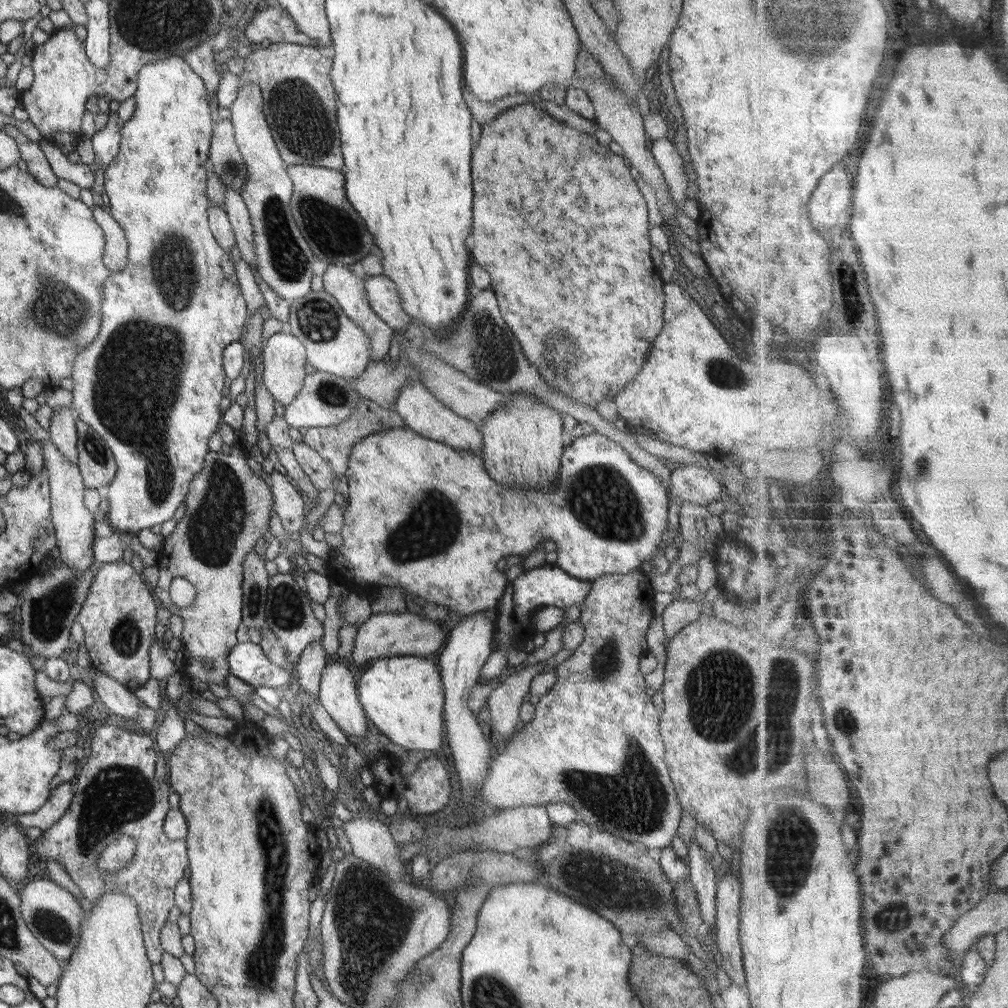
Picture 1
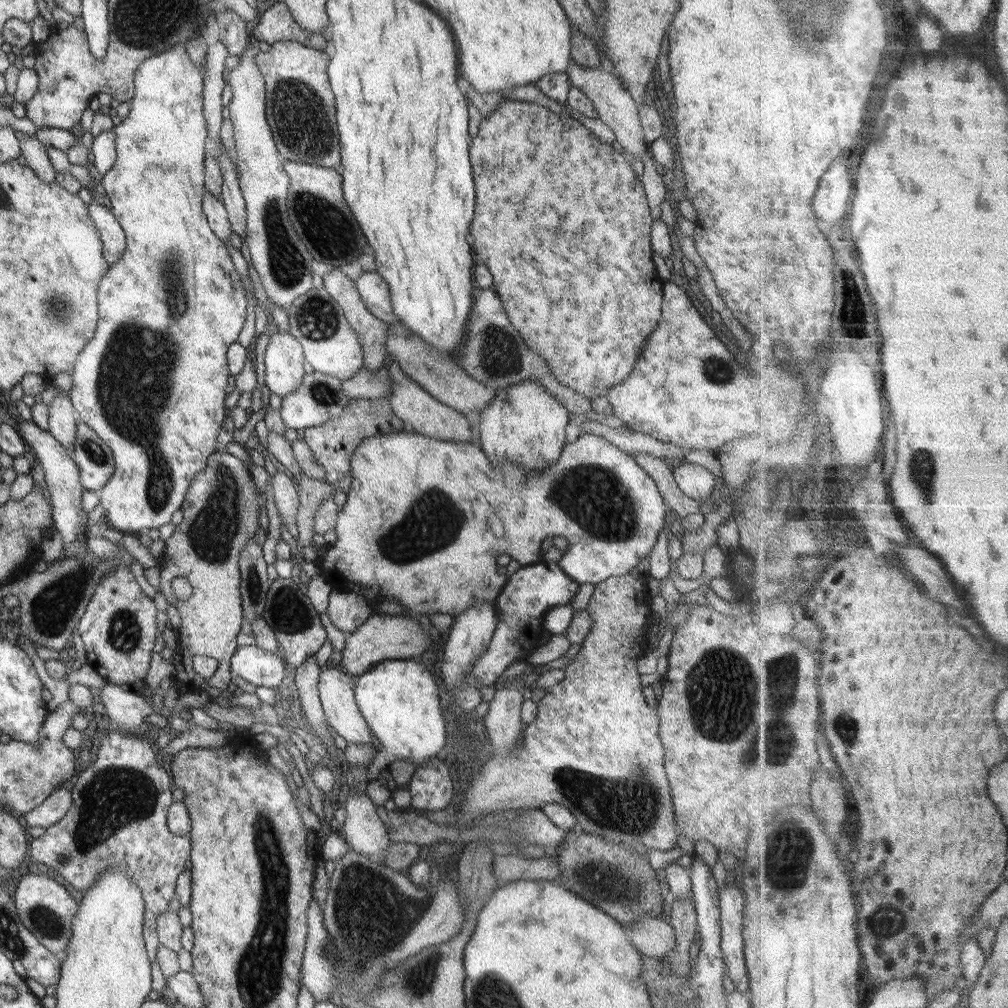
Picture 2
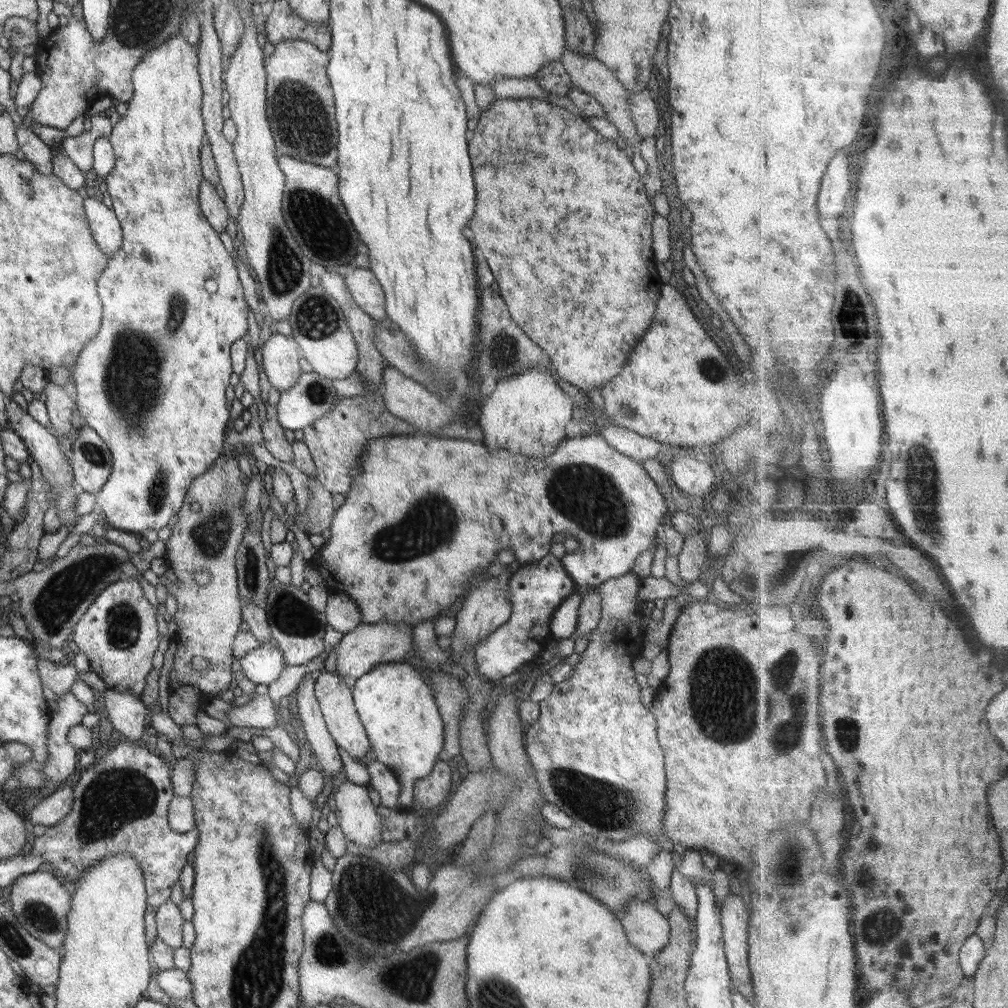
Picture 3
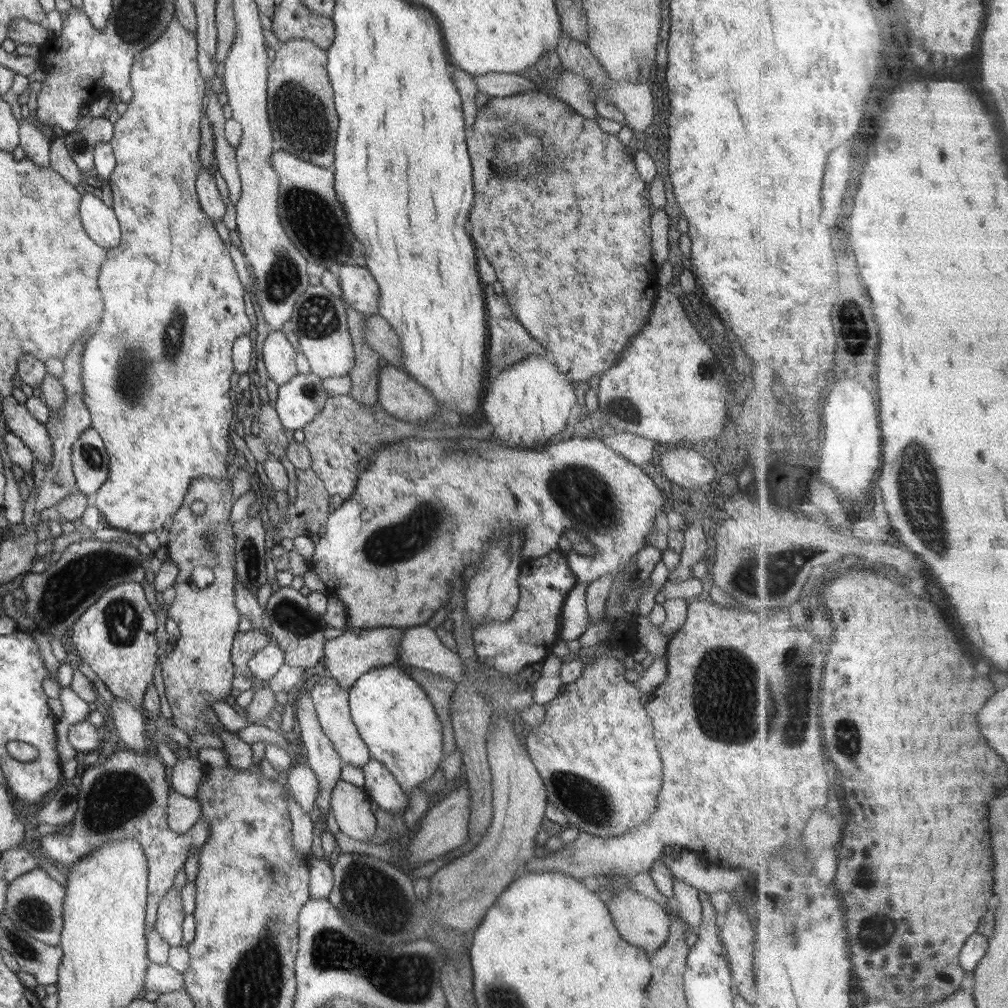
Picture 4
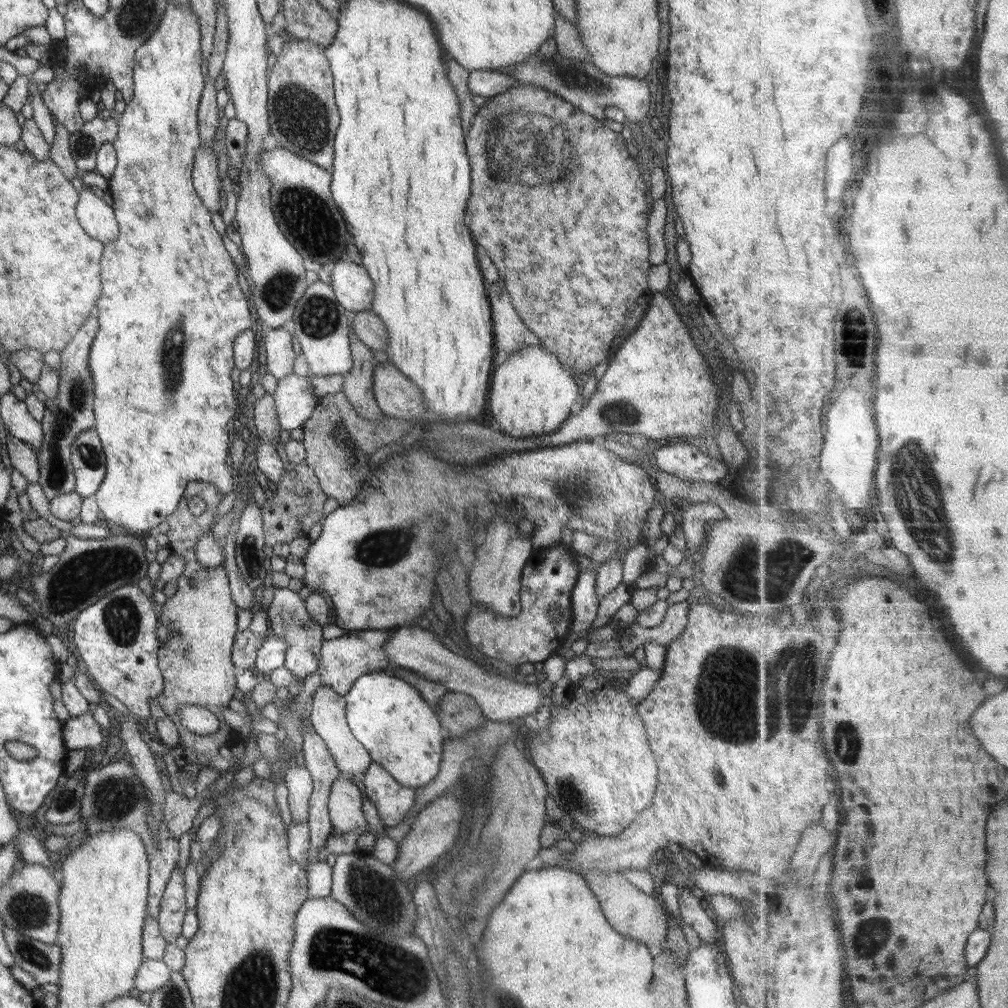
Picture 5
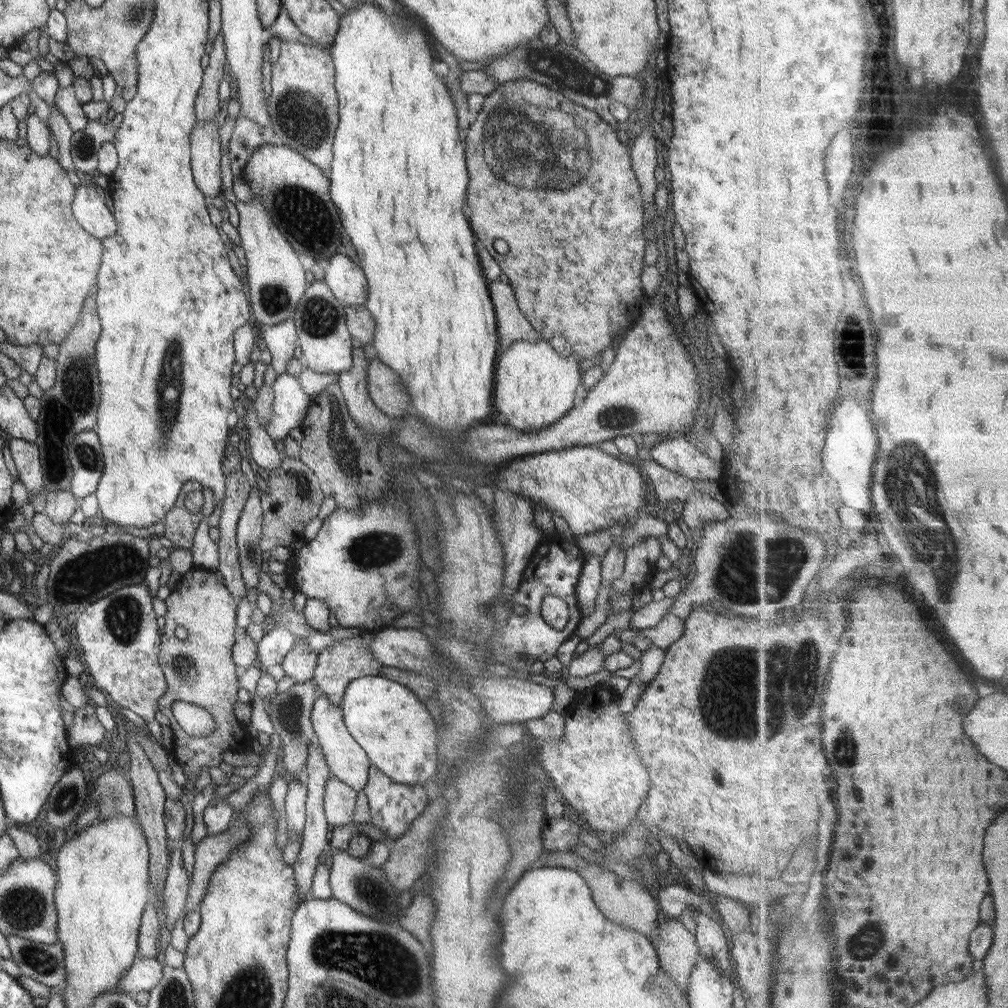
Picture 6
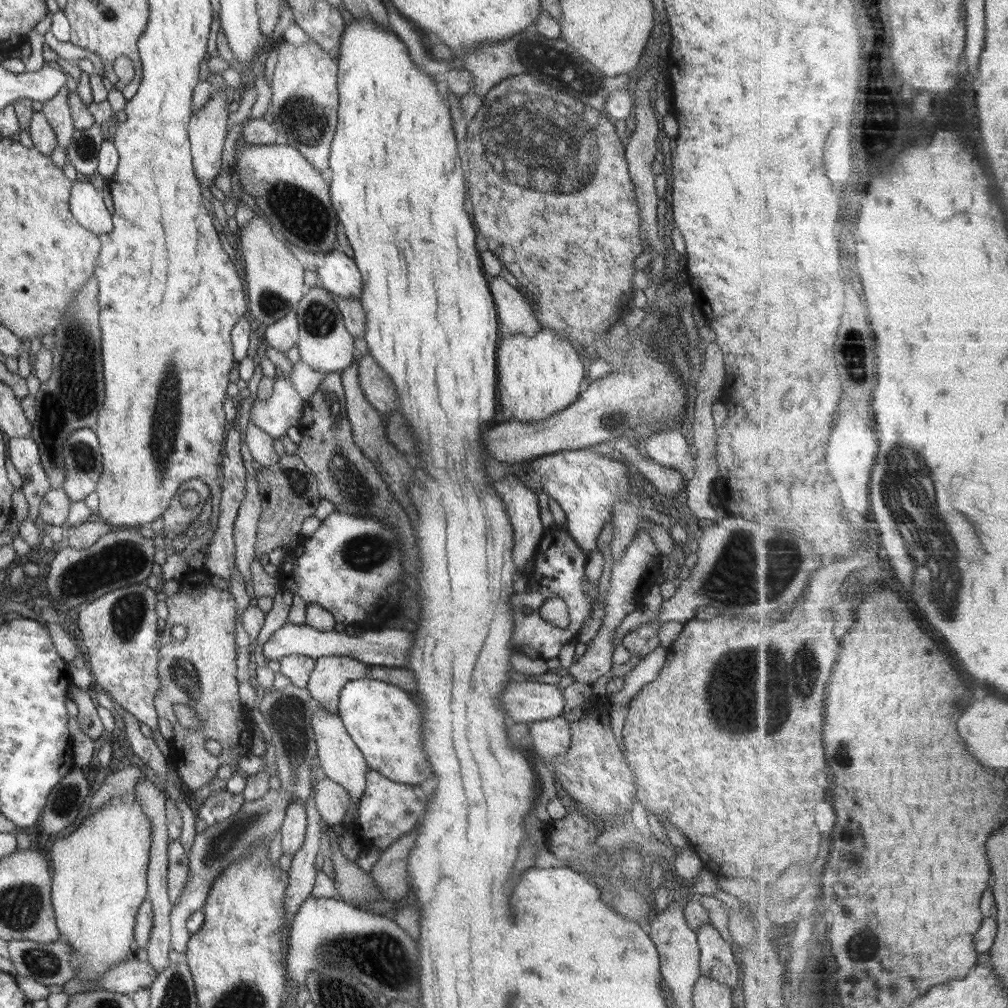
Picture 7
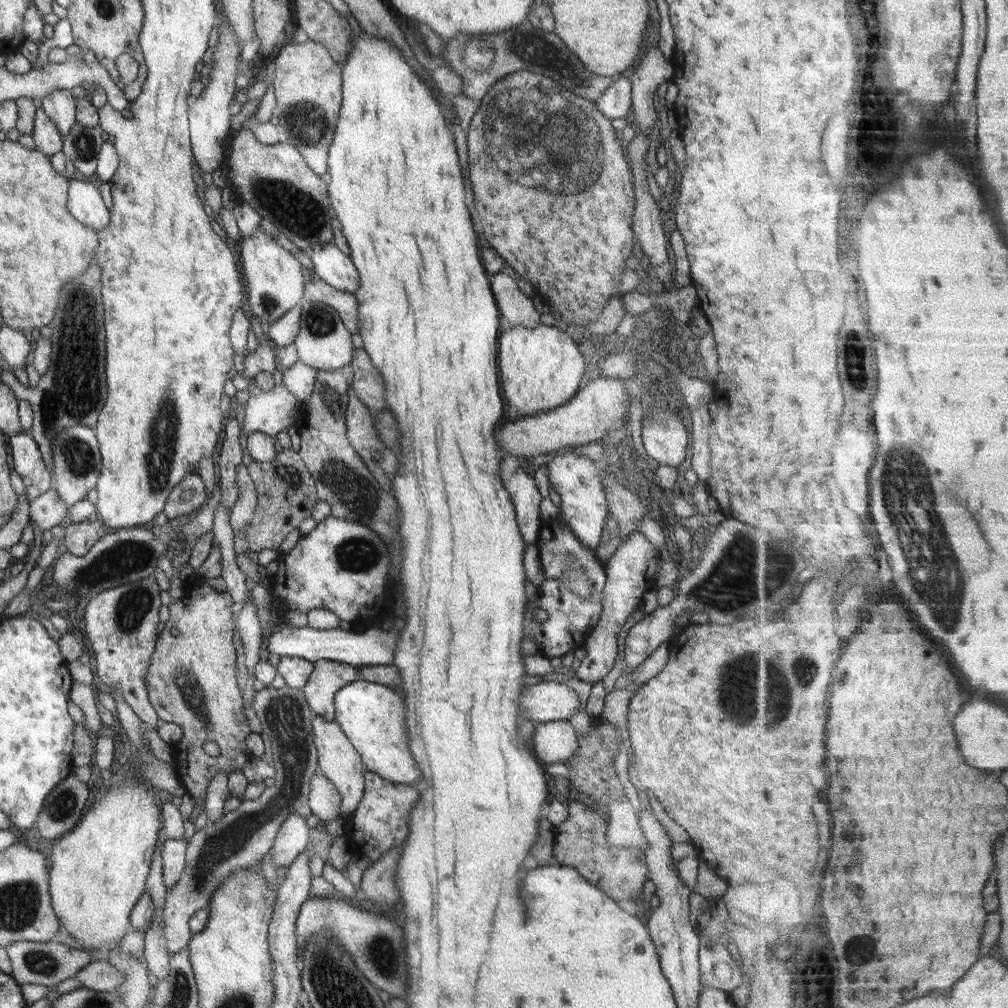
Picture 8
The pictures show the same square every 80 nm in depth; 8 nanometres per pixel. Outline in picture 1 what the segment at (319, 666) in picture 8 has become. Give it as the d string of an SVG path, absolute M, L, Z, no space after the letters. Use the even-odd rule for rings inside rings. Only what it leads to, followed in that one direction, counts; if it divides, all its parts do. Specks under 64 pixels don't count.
M401 612L369 615L368 619L359 625L351 654L345 658L344 662L354 671L361 664L373 659L407 655L424 657L443 647L447 636L443 633L441 626L431 620L431 617L417 616L410 620L401 620L401 618Z

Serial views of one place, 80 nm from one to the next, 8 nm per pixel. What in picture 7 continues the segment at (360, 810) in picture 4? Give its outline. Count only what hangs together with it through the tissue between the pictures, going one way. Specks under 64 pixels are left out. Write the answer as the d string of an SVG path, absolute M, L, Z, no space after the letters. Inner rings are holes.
M327 777L315 780L313 788L316 790L315 808L325 824L330 827L341 824L345 811L350 806L348 792Z

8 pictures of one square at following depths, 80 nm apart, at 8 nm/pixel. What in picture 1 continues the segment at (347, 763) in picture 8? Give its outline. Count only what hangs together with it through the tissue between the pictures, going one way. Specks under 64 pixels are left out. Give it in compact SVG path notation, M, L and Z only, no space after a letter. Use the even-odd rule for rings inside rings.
M336 657L328 659L320 676L317 698L328 716L347 735L354 737L367 736L367 717L361 708L353 680L351 667Z

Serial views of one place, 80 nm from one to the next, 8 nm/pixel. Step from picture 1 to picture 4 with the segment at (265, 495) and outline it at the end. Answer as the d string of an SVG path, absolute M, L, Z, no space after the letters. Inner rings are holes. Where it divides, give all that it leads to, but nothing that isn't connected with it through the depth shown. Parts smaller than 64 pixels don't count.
M197 478L190 481L188 492L181 507L171 516L168 541L165 544L167 558L179 569L172 587L175 590L173 602L165 614L179 628L179 638L173 650L160 656L162 682L165 700L171 709L172 724L181 732L217 736L216 728L225 728L215 717L211 705L224 701L232 687L235 673L230 661L230 648L238 631L240 614L234 603L233 558L236 534L229 523L233 506L229 479ZM199 500L205 505L205 512L197 516L190 512L190 505ZM204 566L213 573L213 581L207 587L198 588L190 580L195 567Z

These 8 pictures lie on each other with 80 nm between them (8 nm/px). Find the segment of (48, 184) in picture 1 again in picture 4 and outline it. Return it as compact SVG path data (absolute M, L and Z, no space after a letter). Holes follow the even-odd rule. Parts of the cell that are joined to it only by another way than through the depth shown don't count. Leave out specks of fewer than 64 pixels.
M30 119L18 121L18 145L22 148L24 156L35 166L39 168L50 166L50 143L50 140L43 137L42 131L32 125Z

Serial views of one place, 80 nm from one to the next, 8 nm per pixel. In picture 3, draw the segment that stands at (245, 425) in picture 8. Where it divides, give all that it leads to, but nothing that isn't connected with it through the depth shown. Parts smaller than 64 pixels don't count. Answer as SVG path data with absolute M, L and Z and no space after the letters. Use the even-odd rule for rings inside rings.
M313 371L301 373L291 388L280 393L275 406L279 427L304 430L335 408L338 399L331 379Z

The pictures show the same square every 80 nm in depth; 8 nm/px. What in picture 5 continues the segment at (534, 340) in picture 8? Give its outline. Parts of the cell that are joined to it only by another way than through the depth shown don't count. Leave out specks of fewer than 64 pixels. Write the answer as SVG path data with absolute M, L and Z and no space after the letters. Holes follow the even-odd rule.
M524 346L504 359L492 371L487 394L487 410L499 425L499 431L513 439L535 439L559 429L562 422L570 416L571 404L577 398L580 380L567 372L559 361L542 346Z

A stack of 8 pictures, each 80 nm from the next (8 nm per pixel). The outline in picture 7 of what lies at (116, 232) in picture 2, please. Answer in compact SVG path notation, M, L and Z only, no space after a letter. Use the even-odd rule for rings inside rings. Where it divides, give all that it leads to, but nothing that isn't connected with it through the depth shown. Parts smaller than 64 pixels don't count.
M71 182L68 200L70 213L79 226L92 234L105 234L113 229L111 215L100 191L90 182Z

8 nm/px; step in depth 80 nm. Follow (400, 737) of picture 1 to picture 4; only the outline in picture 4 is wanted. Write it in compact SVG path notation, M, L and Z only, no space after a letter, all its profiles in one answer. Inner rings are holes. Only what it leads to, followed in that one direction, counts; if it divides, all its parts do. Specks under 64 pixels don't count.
M391 664L363 673L348 689L348 706L349 716L371 758L380 762L394 776L405 796L409 796L415 786L437 770L442 758L442 726L426 692L404 669Z

